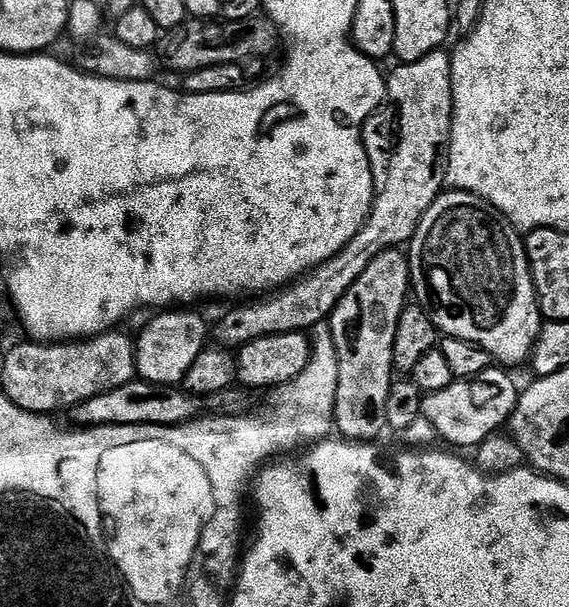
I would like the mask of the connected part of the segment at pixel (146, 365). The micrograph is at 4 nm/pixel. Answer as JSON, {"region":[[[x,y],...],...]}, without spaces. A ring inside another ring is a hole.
{"region":[[[158,312],[154,319],[143,328],[139,334],[136,334],[136,345],[134,347],[134,359],[138,365],[137,377],[143,382],[160,384],[161,386],[178,386],[185,383],[188,368],[196,364],[204,354],[202,349],[208,342],[208,326],[198,314],[174,314],[178,312]]]}

